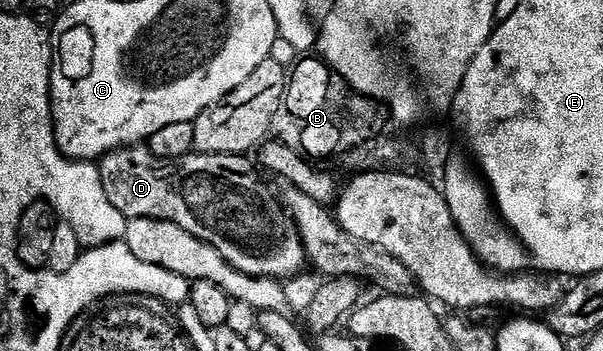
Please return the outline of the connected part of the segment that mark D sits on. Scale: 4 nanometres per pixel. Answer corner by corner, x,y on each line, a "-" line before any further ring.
126,147
116,149
113,153
100,158
99,168
103,179
103,191
107,191
111,207
115,207
115,211
119,211
125,218
142,217
175,223
183,227
183,231
191,231
195,239
203,239
203,243
215,247
215,251
219,251
219,255
223,255
223,259
227,259
227,263
231,263
235,271
243,271
243,275
274,279
295,277
307,265
301,236
291,224
274,190
272,193
257,178
258,170
252,160
248,161
249,159
248,156
235,153
194,151
174,161
161,161
148,147

